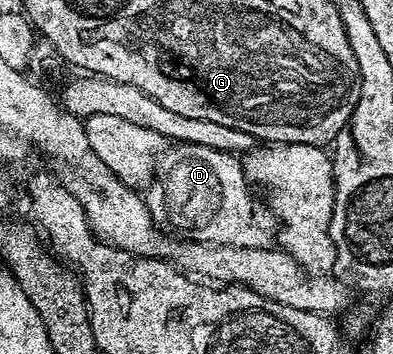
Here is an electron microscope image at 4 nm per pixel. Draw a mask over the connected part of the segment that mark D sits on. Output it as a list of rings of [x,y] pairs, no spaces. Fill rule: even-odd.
[[[178,144],[161,157],[156,175],[145,189],[144,201],[155,225],[182,240],[269,248],[280,228],[278,217],[254,197],[253,190],[237,155],[199,144]]]

